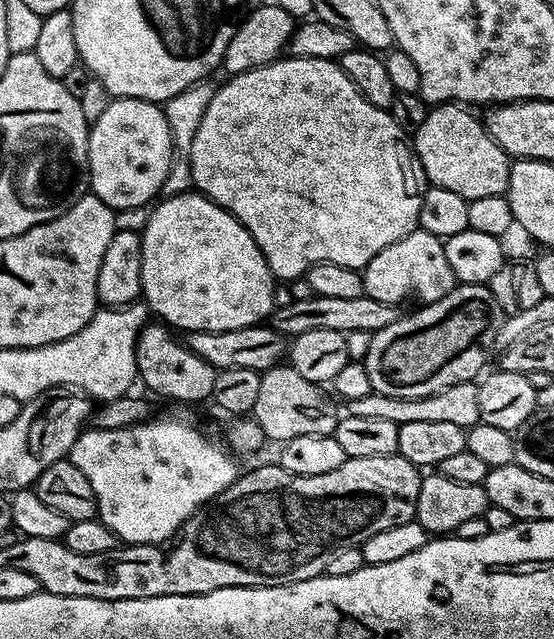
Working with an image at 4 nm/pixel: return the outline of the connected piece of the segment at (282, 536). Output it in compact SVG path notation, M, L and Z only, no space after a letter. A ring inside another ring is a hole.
M393 455L390 457L350 457L344 460L342 467L330 471L326 475L294 475L286 471L279 463L272 465L260 465L249 473L241 472L226 491L218 494L214 500L197 509L194 515L190 515L188 522L181 527L179 533L172 538L170 543L163 545L124 545L117 547L104 554L82 555L72 551L66 545L68 553L68 581L56 581L56 585L46 583L43 592L62 595L63 597L89 597L90 599L106 599L110 601L110 595L104 595L104 575L112 569L112 601L125 601L126 599L146 599L147 597L161 597L162 595L198 595L218 591L222 587L274 587L275 585L289 585L305 581L311 577L321 576L328 565L328 556L336 553L339 549L359 547L364 544L370 535L378 535L378 531L386 531L386 527L394 527L398 523L406 523L413 520L418 507L418 491L420 490L420 479L422 473L417 466L410 464L405 457Z

